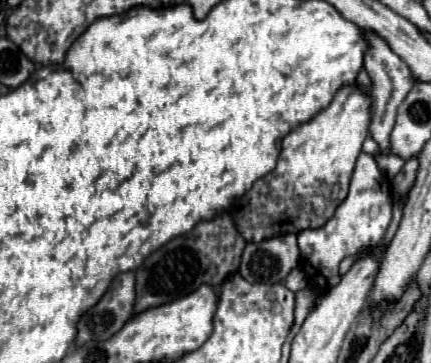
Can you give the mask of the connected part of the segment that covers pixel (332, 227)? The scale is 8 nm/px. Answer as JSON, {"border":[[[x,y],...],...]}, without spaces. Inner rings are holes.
{"border":[[[361,152],[355,164],[349,194],[337,206],[335,214],[327,220],[327,224],[313,230],[307,228],[297,234],[301,250],[299,268],[305,272],[307,280],[315,288],[329,290],[331,286],[335,286],[339,282],[339,262],[345,256],[355,256],[357,252],[371,248],[383,240],[391,222],[391,208],[393,208],[391,190],[392,184],[389,184],[385,174],[379,170],[373,156]]]}

